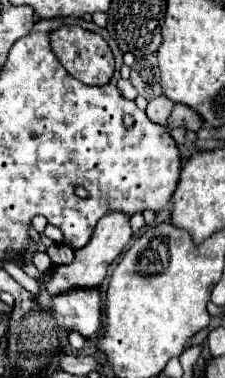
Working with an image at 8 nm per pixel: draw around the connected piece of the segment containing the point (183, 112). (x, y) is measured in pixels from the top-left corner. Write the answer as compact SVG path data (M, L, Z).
M174 104L174 110L168 118L168 126L176 128L176 126L184 126L192 132L196 132L198 128L204 126L204 120L196 114L196 110L192 110L190 106L182 106L182 104Z

